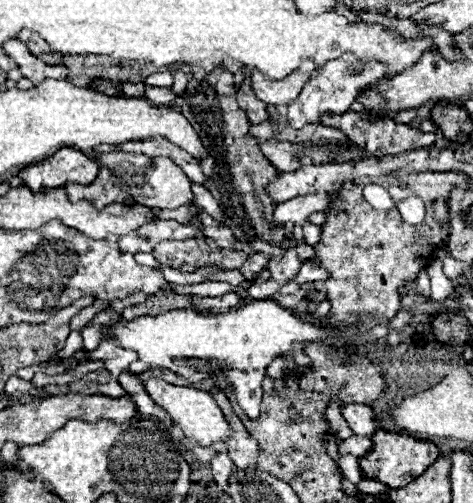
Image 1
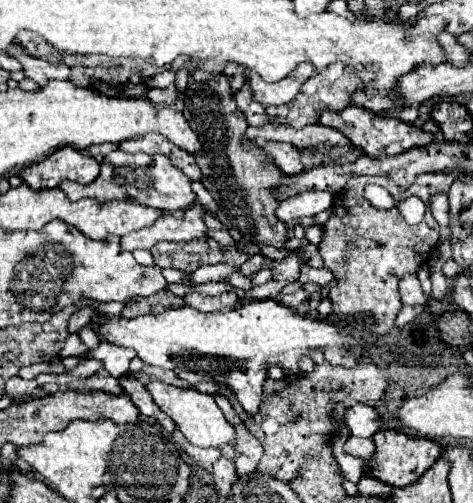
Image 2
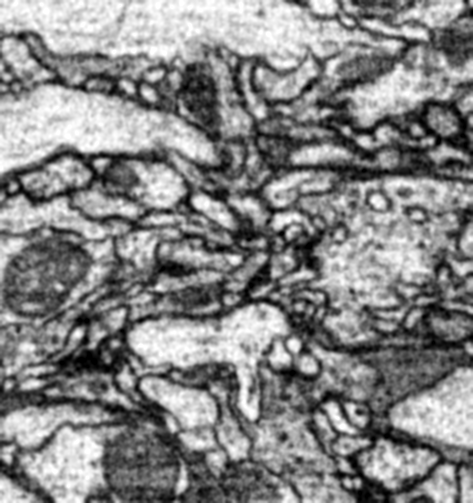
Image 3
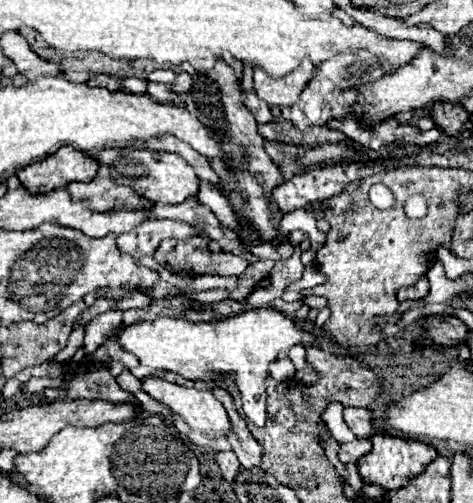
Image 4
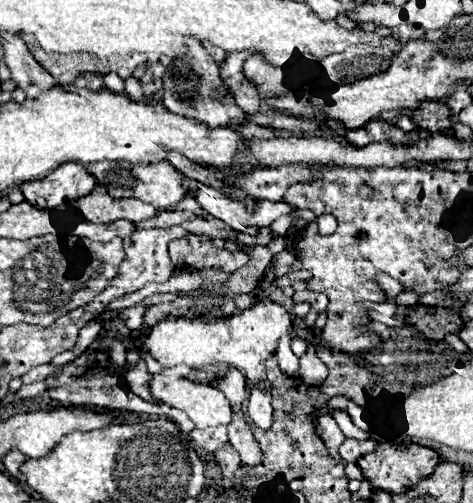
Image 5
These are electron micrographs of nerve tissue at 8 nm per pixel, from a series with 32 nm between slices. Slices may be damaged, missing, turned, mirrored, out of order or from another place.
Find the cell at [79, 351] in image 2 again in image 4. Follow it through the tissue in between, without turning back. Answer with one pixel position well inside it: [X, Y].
[75, 344]

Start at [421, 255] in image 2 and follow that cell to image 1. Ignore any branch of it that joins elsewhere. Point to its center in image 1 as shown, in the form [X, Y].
[370, 252]

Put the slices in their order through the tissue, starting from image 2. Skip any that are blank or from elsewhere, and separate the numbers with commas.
2, 1, 4, 3, 5

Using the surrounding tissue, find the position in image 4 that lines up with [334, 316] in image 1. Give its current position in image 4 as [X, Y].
[335, 322]

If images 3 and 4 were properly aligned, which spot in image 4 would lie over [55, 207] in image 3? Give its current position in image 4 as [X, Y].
[55, 202]

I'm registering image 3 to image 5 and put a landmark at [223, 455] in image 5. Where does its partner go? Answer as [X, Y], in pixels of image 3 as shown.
[209, 452]

